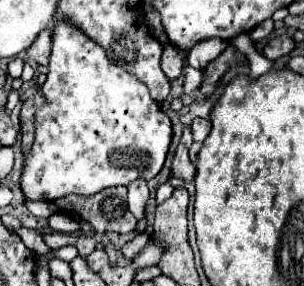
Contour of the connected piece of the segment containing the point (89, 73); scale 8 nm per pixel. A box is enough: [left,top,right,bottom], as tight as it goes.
[21,23,173,199]

